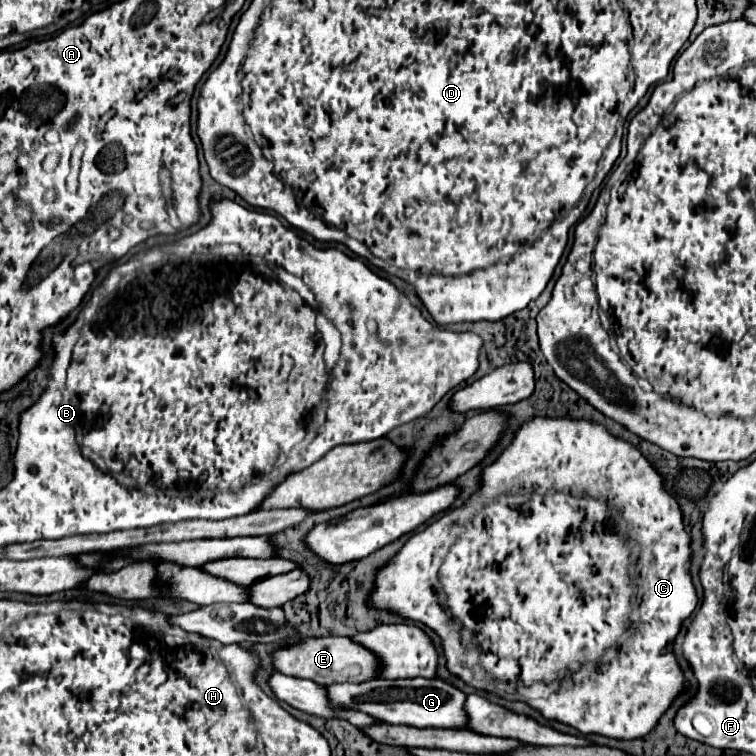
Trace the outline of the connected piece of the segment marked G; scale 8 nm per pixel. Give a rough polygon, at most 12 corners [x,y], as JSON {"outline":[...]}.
{"outline":[[443,680],[331,684],[335,706],[387,724],[469,728]]}

